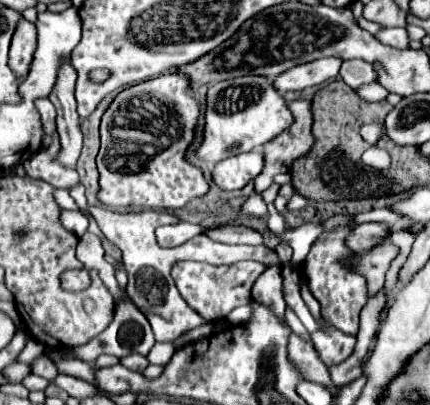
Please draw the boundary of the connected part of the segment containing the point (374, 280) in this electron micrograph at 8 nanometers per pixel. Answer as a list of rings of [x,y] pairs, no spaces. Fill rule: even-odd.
[[[383,241],[379,247],[373,247],[371,251],[357,255],[355,269],[367,277],[369,295],[375,295],[385,285],[385,273],[397,255],[399,247],[391,241]]]

